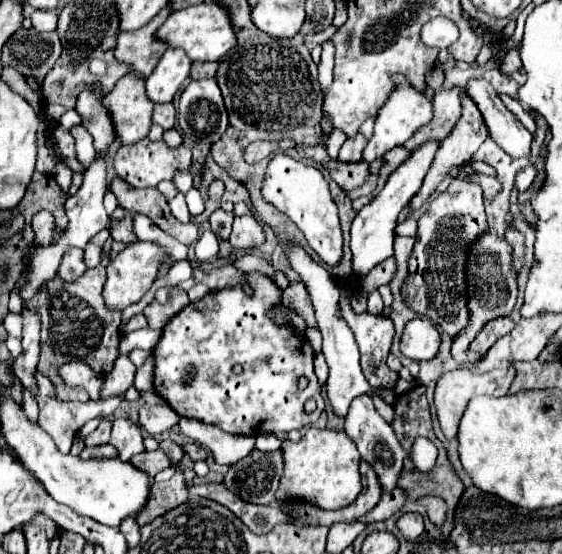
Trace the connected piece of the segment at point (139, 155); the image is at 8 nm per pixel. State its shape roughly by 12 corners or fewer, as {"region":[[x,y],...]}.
{"region":[[143,138],[121,146],[115,172],[149,188],[191,170],[191,150]]}

